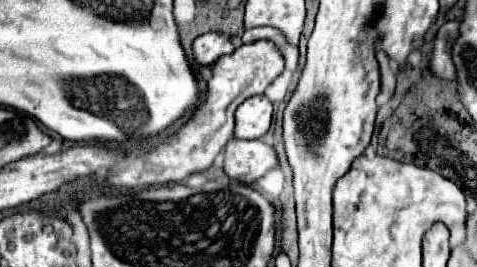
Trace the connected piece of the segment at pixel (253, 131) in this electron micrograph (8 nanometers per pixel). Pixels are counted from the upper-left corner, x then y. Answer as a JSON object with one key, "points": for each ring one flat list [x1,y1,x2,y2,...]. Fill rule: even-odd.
{"points":[[265,95,243,101,235,111,235,137,237,139,261,139,269,131,273,117,273,105]]}

